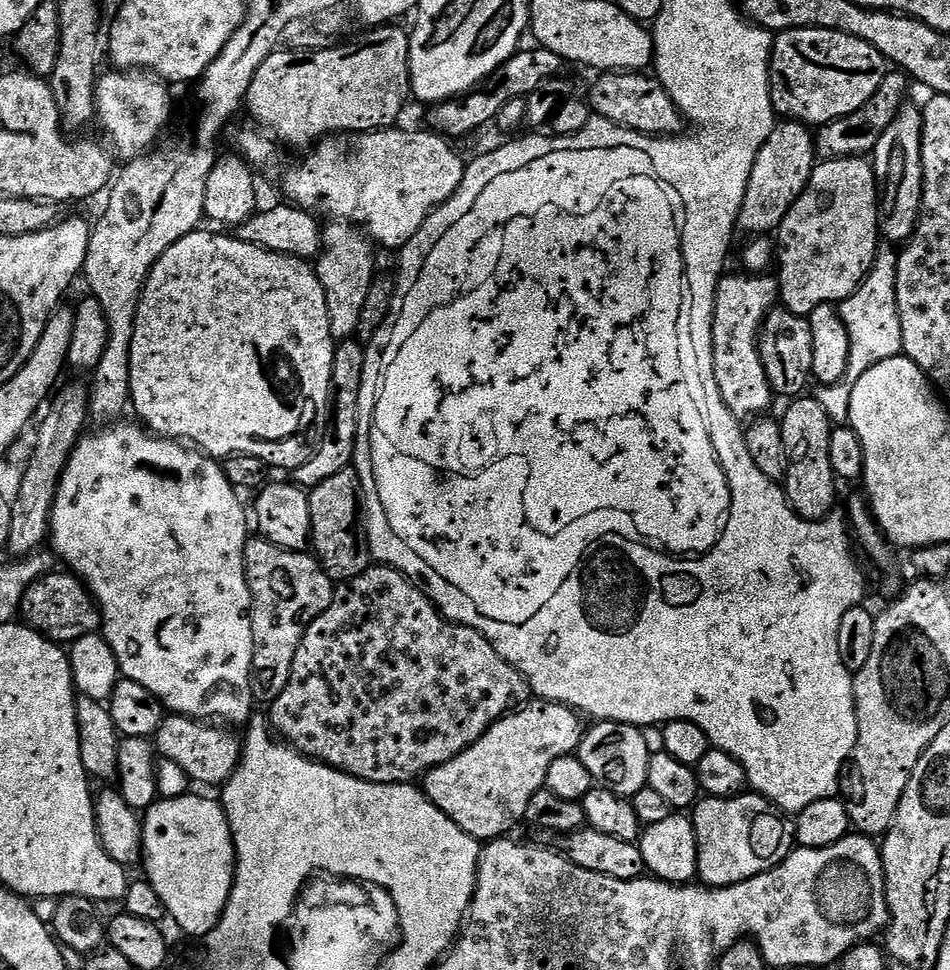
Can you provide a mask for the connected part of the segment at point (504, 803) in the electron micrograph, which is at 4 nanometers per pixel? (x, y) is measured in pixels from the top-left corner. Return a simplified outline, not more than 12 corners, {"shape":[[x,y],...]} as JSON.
{"shape":[[525,703],[422,777],[475,840],[507,837],[550,762],[580,747],[567,703]]}

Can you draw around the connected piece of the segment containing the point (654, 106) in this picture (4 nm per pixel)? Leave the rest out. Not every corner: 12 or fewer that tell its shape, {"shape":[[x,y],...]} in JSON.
{"shape":[[605,72],[586,100],[599,119],[648,136],[685,131],[659,80]]}

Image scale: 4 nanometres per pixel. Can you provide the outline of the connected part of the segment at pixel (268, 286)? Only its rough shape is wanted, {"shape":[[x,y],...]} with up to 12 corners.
{"shape":[[197,230],[136,302],[139,423],[301,468],[337,341],[313,265]]}

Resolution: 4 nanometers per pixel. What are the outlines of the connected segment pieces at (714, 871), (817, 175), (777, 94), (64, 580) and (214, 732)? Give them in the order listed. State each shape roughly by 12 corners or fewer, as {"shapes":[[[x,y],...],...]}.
{"shapes":[[[755,794],[697,799],[696,876],[725,888],[777,868],[790,828]],[[867,159],[820,160],[778,235],[778,300],[839,305],[881,239]],[[829,28],[772,42],[781,117],[823,126],[862,110],[884,55]],[[62,570],[28,587],[18,616],[61,646],[93,635],[99,609]],[[168,714],[154,752],[189,781],[223,786],[241,737],[212,722]]]}

